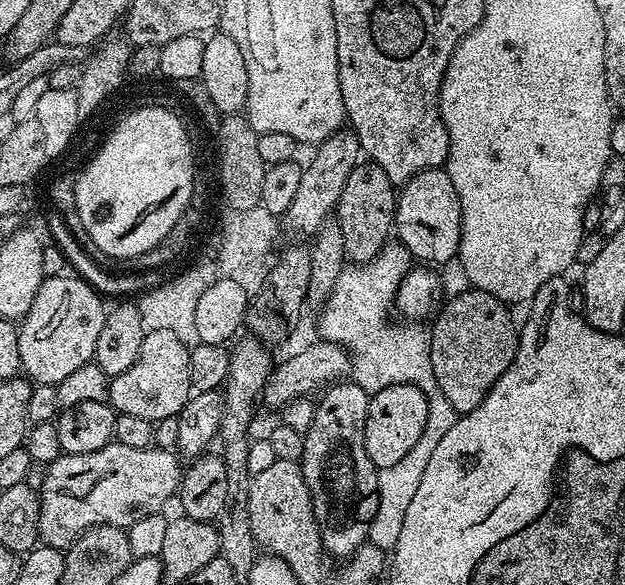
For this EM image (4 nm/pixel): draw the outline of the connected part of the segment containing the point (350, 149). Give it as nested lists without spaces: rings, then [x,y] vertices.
[[[349,128],[328,135],[324,141],[317,143],[315,150],[318,151],[311,156],[310,166],[302,166],[300,185],[296,187],[296,200],[292,200],[284,215],[284,221],[292,229],[307,236],[317,234],[318,229],[337,211],[340,192],[344,192],[344,183],[348,176],[352,176],[352,168],[356,168],[363,157],[360,140]]]

